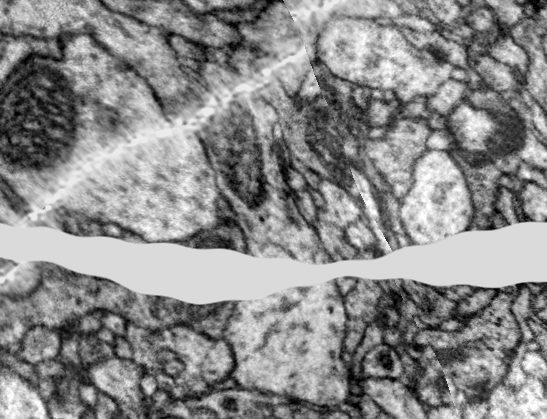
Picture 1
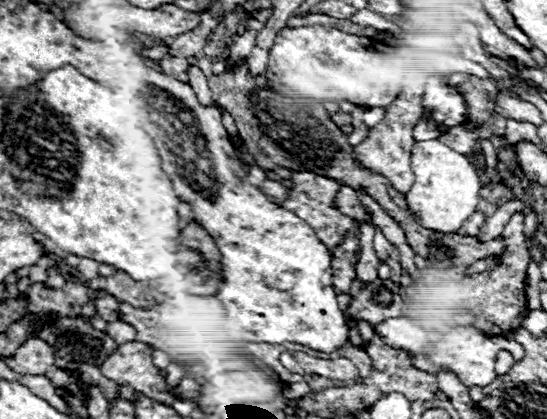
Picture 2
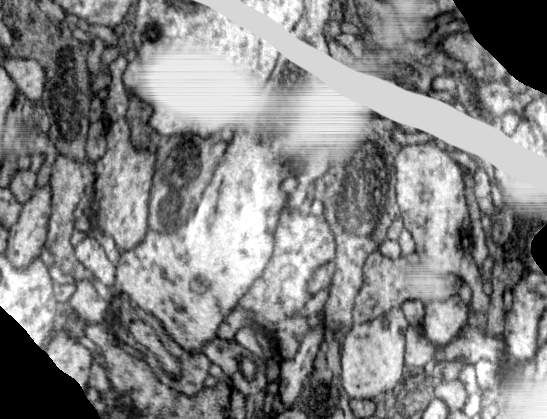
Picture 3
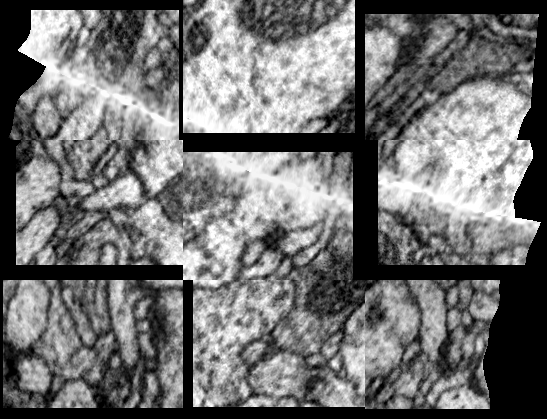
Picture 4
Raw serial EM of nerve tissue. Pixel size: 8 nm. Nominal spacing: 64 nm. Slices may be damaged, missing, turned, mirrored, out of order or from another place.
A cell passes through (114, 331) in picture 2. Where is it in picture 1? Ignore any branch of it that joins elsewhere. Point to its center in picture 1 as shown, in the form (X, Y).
(121, 346)

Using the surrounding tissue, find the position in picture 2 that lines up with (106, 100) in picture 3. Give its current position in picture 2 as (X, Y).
(92, 301)

